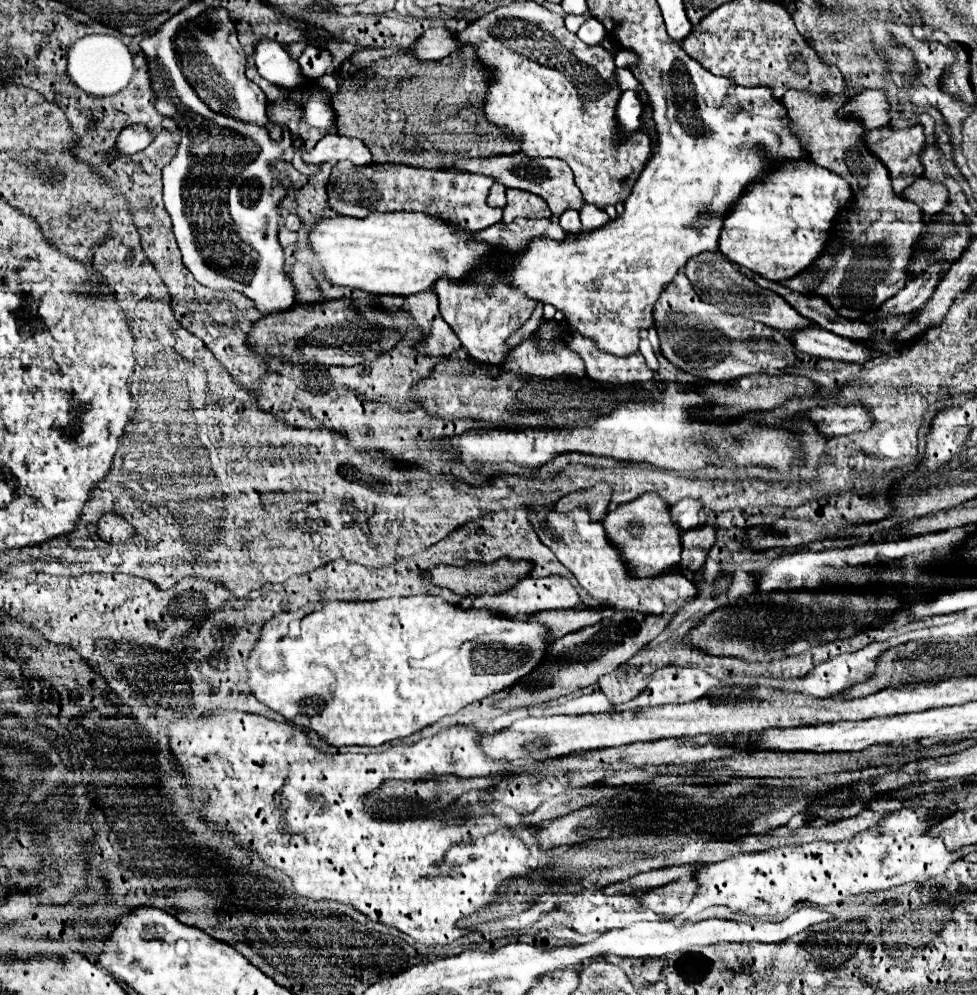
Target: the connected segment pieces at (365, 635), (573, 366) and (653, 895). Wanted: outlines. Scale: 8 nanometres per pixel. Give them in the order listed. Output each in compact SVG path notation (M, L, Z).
M407 596L407 598L385 598L385 600L373 600L373 602L325 602L311 614L295 614L295 612L281 612L275 616L269 624L263 626L261 638L255 644L249 660L247 660L247 672L249 672L249 686L259 702L269 706L271 710L283 714L289 722L295 722L297 726L309 728L311 732L317 732L327 744L331 746L381 746L385 742L407 738L425 726L435 724L439 718L449 716L453 712L459 712L471 702L483 700L495 692L513 688L521 682L527 674L531 674L547 656L549 652L549 628L535 622L535 620L519 620L511 616L503 616L491 610L463 610L459 606L453 606L445 602L439 596Z
M525 342L513 350L513 356L507 360L503 370L517 374L535 374L535 376L585 376L585 368L579 356L571 350L557 348L551 354L539 354L533 342Z
M675 880L645 892L641 896L641 904L659 916L673 918L689 906L689 900L693 898L693 888L697 888L693 880Z

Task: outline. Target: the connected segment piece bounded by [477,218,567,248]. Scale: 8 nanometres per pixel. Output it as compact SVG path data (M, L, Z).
M517 218L509 224L497 222L481 232L477 232L477 236L481 236L481 240L489 240L489 244L505 244L505 248L517 248L517 244L525 244L525 240L529 240L531 234L533 236L545 234L545 237L553 240L563 240L567 232L561 228L558 219L552 221L552 219L525 218Z

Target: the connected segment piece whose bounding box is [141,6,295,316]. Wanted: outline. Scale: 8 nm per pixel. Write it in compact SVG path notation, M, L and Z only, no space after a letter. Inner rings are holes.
M191 6L183 10L181 14L173 16L173 20L167 20L155 34L141 40L141 48L149 60L149 72L153 90L157 96L155 108L159 114L173 118L181 132L181 142L177 146L177 154L173 160L163 168L163 202L165 210L171 216L173 232L177 238L177 244L183 254L185 268L195 276L195 280L211 290L237 290L251 298L257 304L257 310L261 314L269 312L285 312L285 308L291 308L295 304L295 288L289 280L289 274L285 270L285 252L279 244L279 204L287 196L287 188L283 182L275 176L271 166L281 160L287 146L292 145L293 140L289 136L289 129L282 126L282 138L277 142L269 136L267 128L261 128L253 122L243 122L233 116L225 116L219 112L209 110L195 90L189 86L181 72L179 58L173 48L173 36L183 20L195 18L195 10L199 6Z

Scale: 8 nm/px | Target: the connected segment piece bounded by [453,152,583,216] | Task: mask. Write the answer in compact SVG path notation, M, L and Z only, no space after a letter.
M517 152L517 154L501 154L501 156L493 156L493 158L479 158L479 160L457 160L453 164L453 170L491 176L491 178L495 178L495 182L503 184L505 188L519 188L519 190L537 194L547 202L553 216L561 216L563 210L567 210L567 208L579 210L583 204L581 192L573 182L573 172L569 170L569 166L565 162L561 162L557 158L529 158L523 152Z

